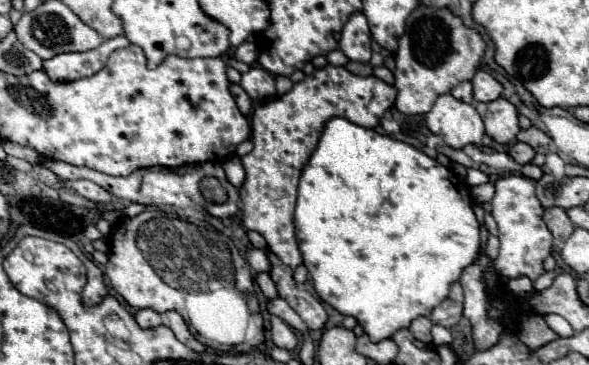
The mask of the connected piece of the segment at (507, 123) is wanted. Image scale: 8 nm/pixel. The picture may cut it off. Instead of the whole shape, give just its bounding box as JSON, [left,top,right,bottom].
[473,98,519,144]

